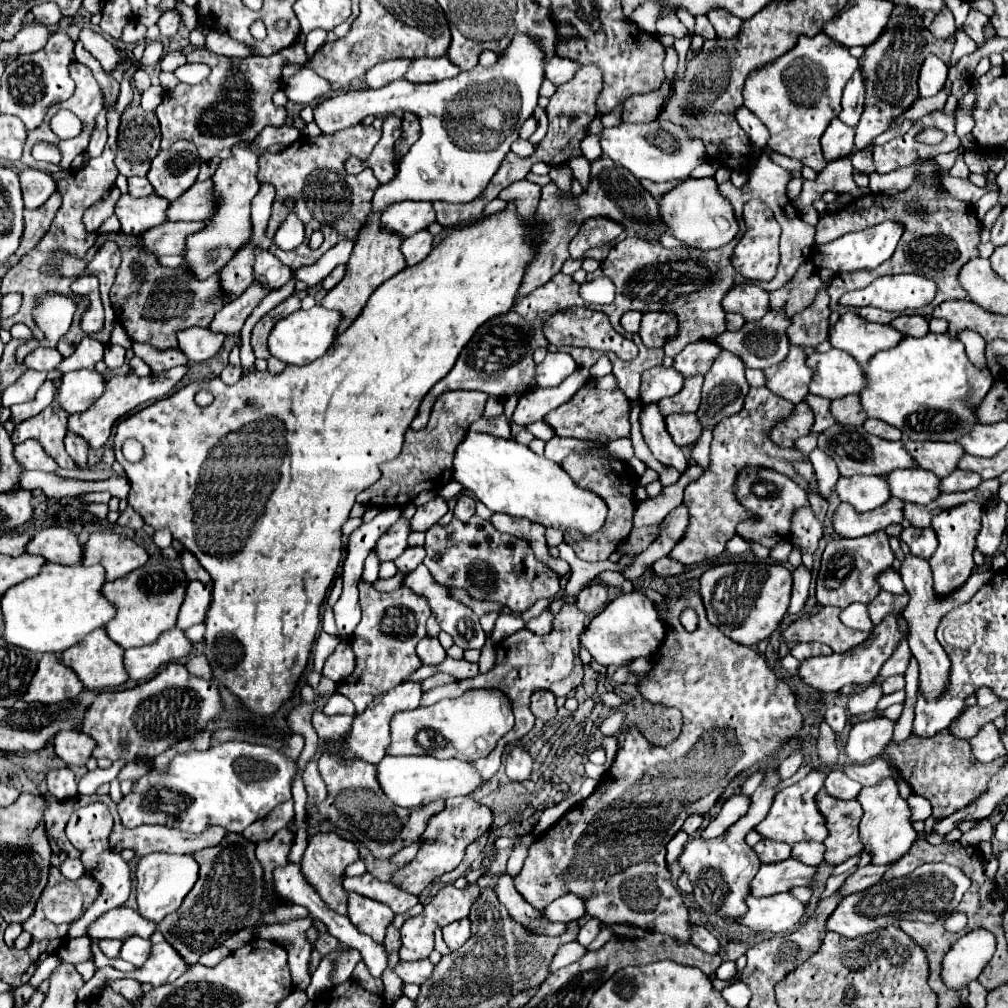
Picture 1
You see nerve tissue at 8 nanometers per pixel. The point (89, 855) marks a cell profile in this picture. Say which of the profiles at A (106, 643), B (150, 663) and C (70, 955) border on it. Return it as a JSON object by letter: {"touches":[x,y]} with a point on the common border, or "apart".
{"A":"apart","B":"apart","C":{"touches":[76,937]}}

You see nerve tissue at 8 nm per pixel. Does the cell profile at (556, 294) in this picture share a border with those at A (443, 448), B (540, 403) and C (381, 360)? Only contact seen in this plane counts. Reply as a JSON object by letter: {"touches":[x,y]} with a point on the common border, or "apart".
{"A":{"touches":[442,393]},"B":{"touches":[526,391]},"C":{"touches":[458,355]}}

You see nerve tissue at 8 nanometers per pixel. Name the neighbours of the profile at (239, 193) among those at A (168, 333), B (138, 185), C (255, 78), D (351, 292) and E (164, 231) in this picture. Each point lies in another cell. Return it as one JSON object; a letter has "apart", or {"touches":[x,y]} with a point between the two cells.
{"A":{"touches":[197,275]},"B":"apart","C":{"touches":[240,141]},"D":"apart","E":{"touches":[190,235]}}

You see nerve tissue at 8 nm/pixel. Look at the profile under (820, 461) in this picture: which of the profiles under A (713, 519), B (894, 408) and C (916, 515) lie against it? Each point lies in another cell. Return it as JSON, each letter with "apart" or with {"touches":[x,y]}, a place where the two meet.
{"A":{"touches":[814,473]},"B":"apart","C":"apart"}

